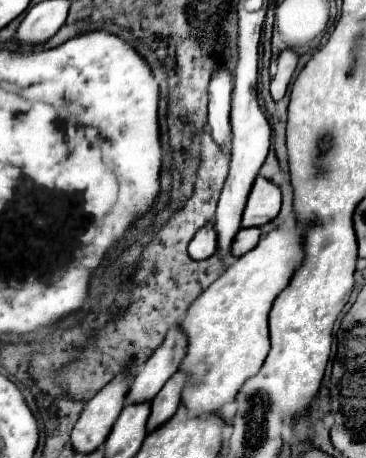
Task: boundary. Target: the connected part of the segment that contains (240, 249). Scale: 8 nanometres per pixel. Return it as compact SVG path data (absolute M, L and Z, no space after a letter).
M243 228L243 230L239 230L237 236L235 236L235 240L233 240L231 254L235 258L247 254L249 250L253 250L257 246L259 238L261 238L261 230L259 228Z

